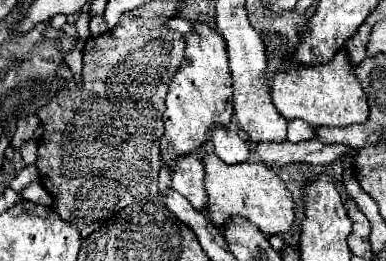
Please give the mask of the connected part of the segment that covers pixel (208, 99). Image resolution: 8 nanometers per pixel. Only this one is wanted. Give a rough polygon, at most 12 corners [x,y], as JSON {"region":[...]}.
{"region":[[194,22],[170,82],[160,156],[170,170],[232,122],[224,38]]}

